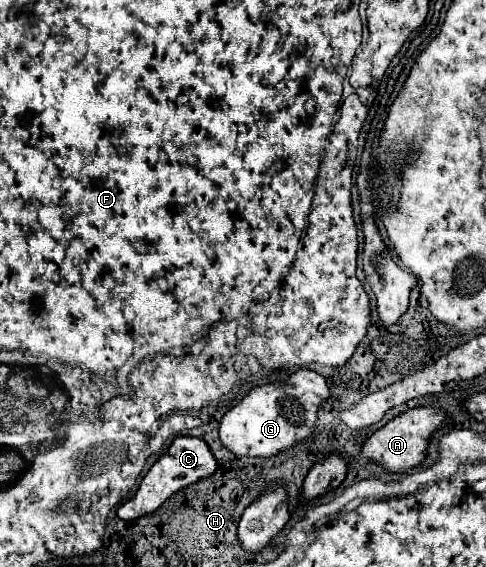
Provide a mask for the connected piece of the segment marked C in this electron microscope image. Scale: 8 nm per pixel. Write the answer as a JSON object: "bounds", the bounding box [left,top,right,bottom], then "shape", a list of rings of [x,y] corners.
{"bounds":[118,436,218,520],"shape":[[[178,436],[172,446],[168,448],[168,452],[148,470],[148,474],[144,476],[138,492],[134,494],[134,498],[130,498],[128,502],[124,502],[118,508],[118,518],[122,520],[136,520],[142,516],[152,514],[154,510],[158,510],[162,506],[162,502],[166,502],[172,494],[184,490],[186,486],[202,480],[202,478],[210,478],[214,472],[218,470],[218,462],[212,456],[208,444],[200,438],[190,438],[190,436]]]}

